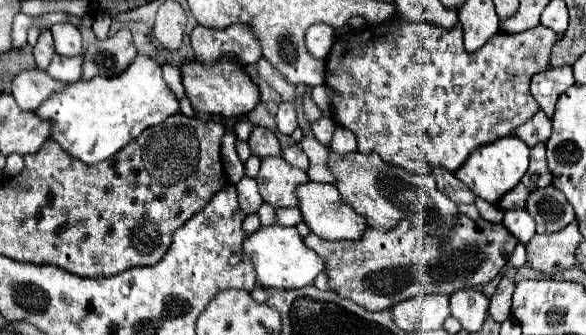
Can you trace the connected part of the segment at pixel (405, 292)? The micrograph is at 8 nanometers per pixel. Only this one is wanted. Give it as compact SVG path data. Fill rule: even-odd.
M459 216L453 228L453 238L449 238L445 244L429 236L421 236L421 232L417 232L417 228L405 220L385 232L367 228L365 238L357 242L327 242L315 234L309 234L305 244L327 260L325 272L329 276L329 290L377 312L413 296L451 296L459 288L475 288L477 284L489 282L501 272L519 242L503 224Z

